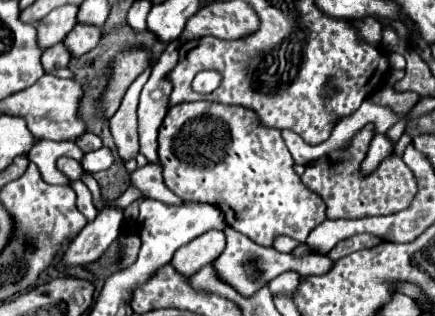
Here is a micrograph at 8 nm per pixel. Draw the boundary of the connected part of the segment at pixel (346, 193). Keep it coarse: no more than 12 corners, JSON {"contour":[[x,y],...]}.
{"contour":[[364,126],[344,154],[310,164],[302,182],[322,196],[326,218],[364,218],[408,208],[418,182],[400,154],[372,174],[360,162]]}

